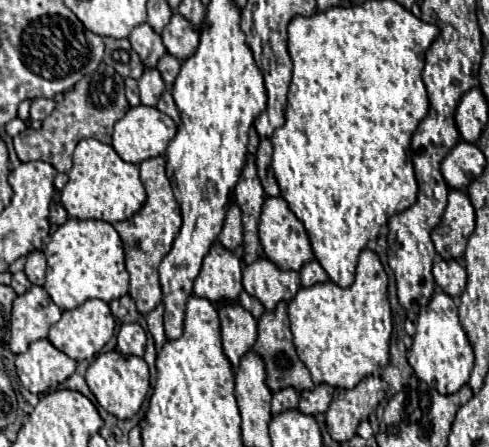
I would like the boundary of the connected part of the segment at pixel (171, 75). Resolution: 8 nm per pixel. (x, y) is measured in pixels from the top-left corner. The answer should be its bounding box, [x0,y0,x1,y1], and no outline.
[157,52,181,86]

